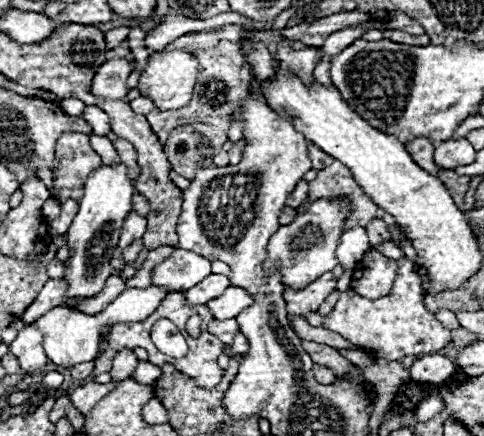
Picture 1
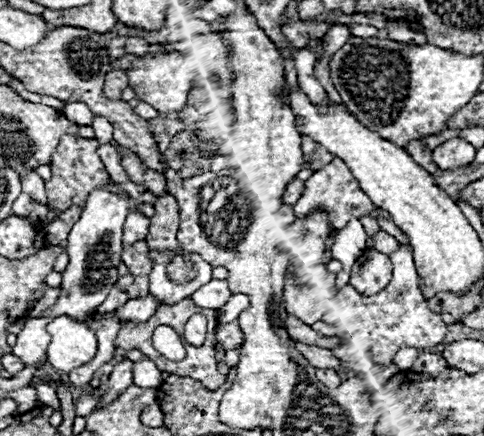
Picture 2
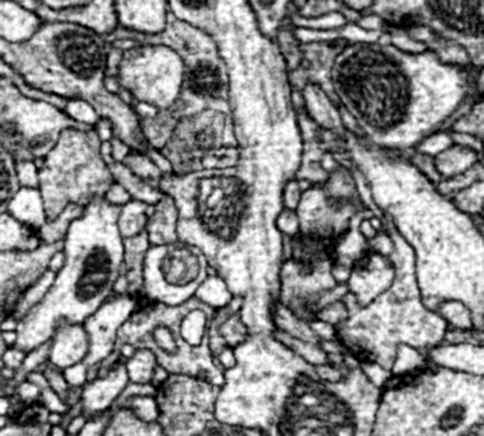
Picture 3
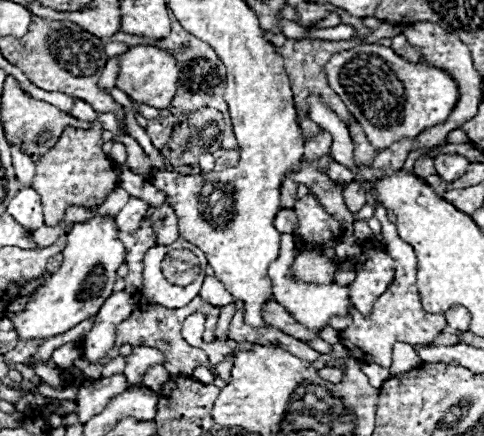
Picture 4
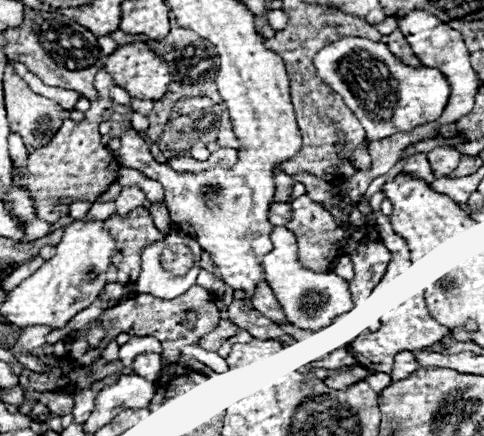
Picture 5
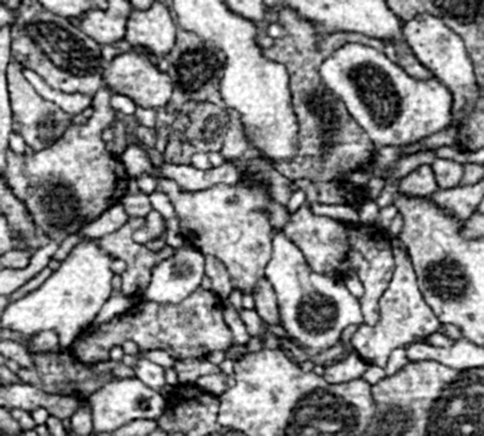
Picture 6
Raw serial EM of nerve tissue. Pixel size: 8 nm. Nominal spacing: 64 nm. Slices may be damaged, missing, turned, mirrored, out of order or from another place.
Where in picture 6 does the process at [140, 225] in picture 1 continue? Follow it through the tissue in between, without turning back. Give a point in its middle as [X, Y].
[136, 204]

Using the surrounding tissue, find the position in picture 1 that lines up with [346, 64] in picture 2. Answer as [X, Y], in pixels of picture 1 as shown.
[348, 68]

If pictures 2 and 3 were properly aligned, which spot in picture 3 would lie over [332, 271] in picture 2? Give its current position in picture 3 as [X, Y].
[335, 274]

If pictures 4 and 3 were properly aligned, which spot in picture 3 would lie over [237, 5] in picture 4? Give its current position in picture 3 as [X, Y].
[237, 5]

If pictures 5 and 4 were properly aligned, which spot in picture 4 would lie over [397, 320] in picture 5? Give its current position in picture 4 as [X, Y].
[392, 311]

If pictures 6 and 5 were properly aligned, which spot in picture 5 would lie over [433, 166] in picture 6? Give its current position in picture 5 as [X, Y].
[428, 157]

